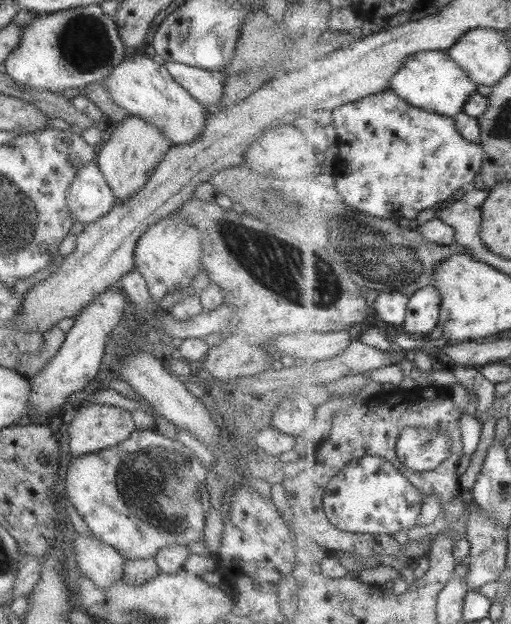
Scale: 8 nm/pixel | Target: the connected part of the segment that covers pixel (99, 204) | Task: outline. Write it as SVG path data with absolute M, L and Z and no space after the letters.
M95 162L80 165L66 196L66 207L74 222L83 226L94 223L106 215L114 203L114 193Z

